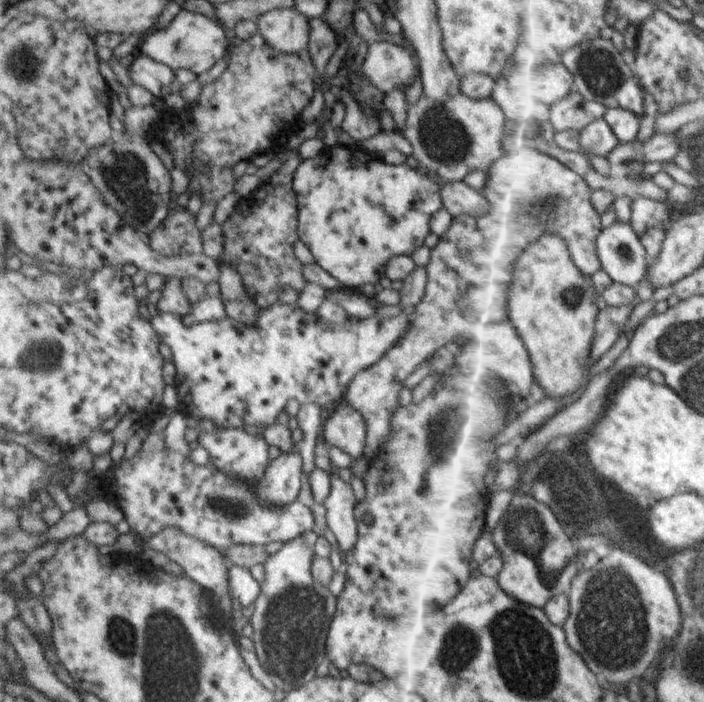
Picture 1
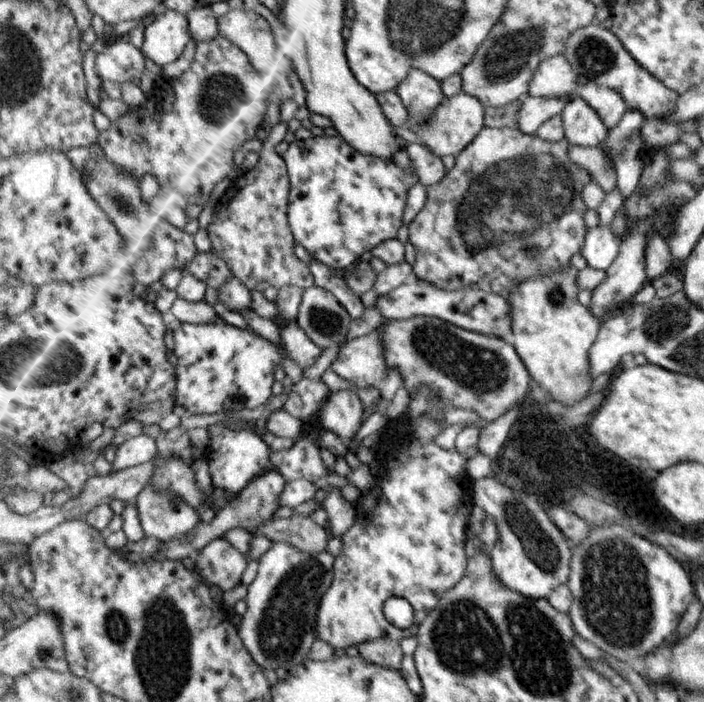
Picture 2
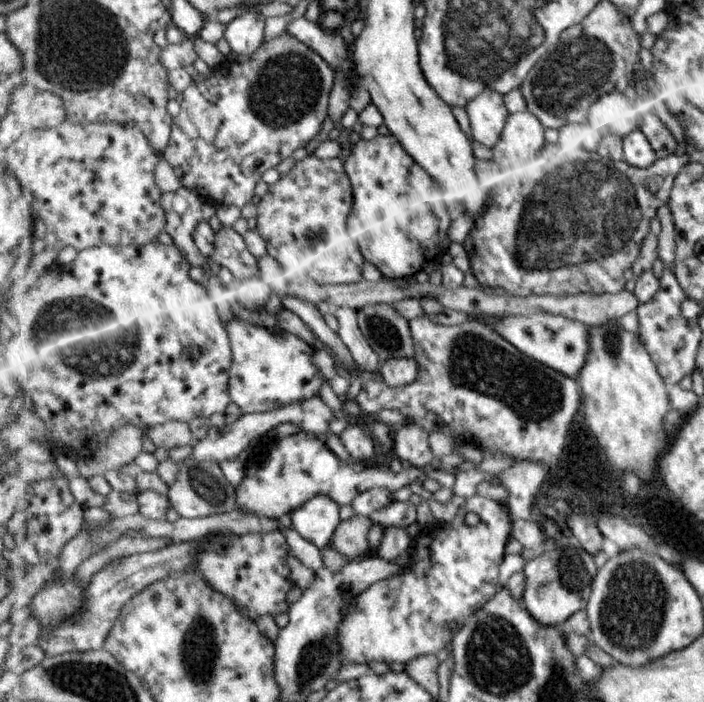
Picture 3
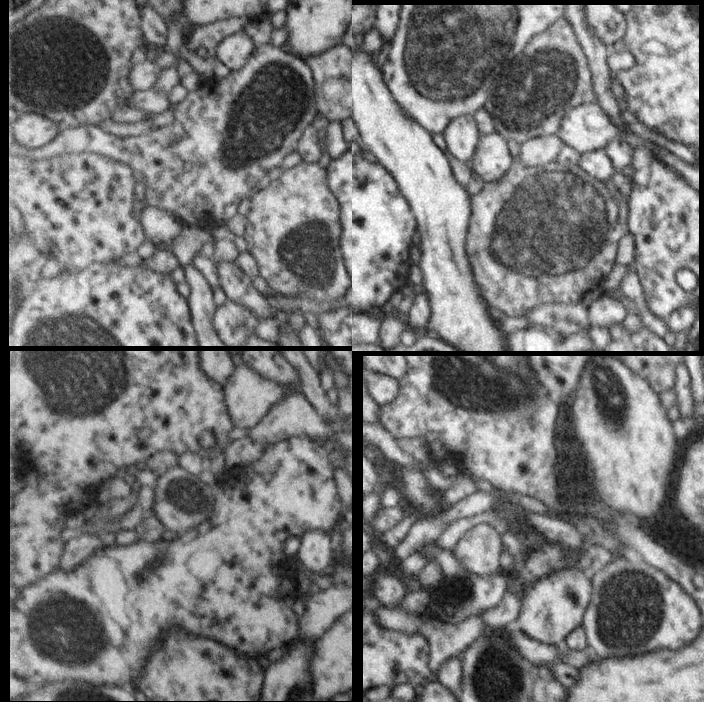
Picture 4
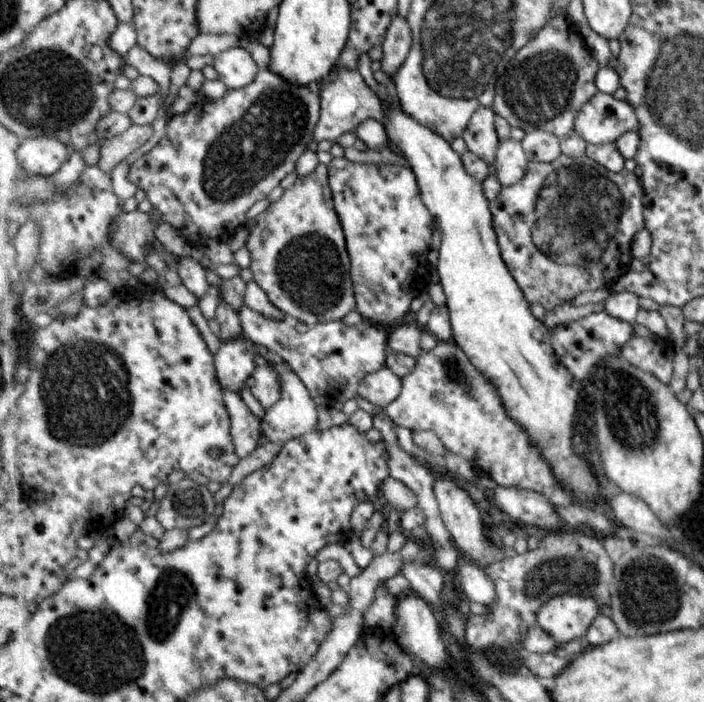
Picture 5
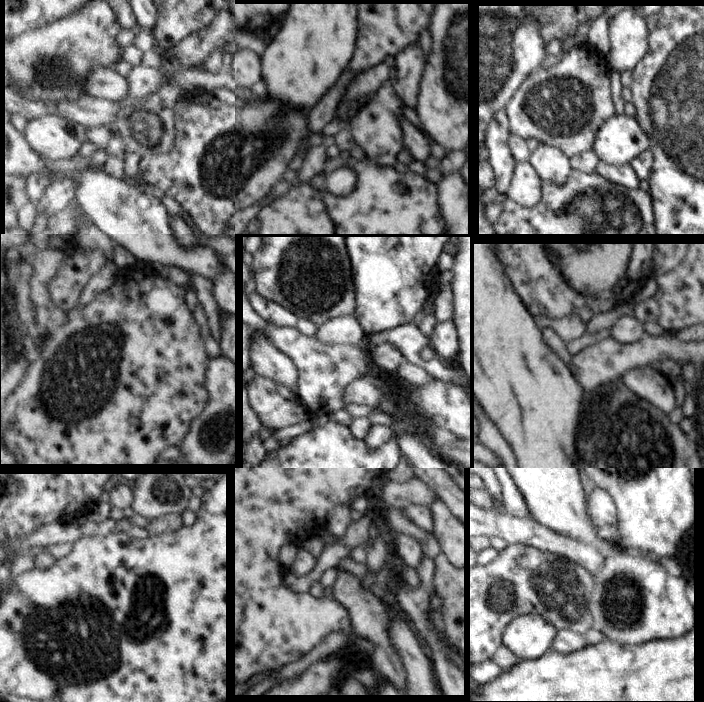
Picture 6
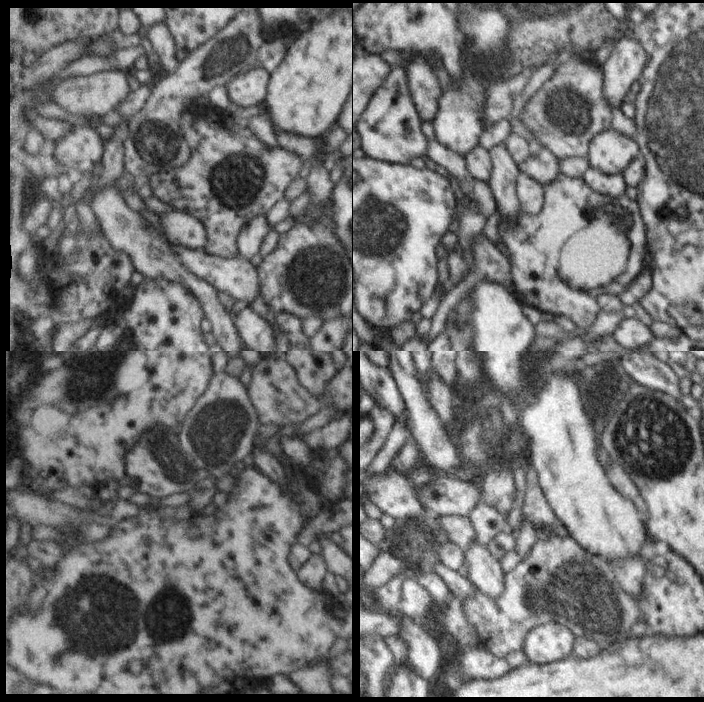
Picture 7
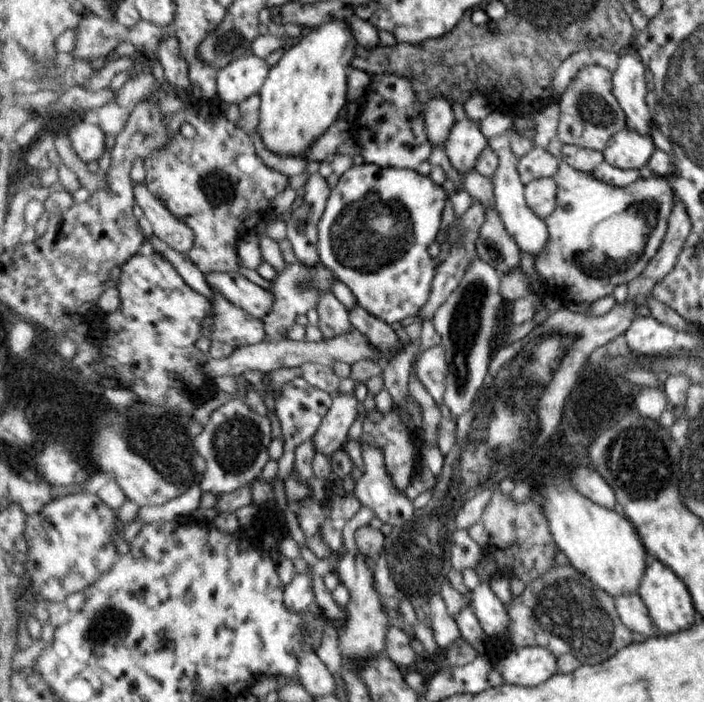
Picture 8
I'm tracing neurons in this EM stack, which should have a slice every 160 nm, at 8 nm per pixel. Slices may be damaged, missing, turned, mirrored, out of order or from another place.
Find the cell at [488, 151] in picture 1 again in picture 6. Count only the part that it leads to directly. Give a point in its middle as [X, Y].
[527, 186]

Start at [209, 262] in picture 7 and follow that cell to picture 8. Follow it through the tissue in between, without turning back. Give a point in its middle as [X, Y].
[255, 301]

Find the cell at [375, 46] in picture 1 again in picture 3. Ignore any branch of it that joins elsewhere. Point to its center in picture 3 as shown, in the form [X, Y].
[500, 7]

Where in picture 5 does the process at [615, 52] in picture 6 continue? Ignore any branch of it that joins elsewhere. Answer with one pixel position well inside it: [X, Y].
[607, 4]

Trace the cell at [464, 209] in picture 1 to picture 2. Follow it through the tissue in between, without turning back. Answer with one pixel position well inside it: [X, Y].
[431, 168]

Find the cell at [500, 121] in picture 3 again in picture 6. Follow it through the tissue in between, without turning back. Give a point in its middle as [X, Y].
[502, 158]

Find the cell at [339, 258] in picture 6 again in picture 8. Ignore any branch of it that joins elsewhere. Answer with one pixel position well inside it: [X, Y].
[297, 289]

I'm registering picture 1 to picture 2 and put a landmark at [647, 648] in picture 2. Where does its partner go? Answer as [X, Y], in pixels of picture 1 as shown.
[633, 665]

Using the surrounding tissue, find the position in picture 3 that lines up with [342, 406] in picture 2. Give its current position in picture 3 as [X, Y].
[391, 417]

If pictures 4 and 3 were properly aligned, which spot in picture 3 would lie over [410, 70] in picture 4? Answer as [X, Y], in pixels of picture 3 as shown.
[450, 58]

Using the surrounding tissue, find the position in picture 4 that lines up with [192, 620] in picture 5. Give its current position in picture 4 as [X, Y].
[178, 606]

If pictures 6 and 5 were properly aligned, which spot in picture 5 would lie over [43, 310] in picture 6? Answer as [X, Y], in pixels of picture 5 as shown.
[51, 332]

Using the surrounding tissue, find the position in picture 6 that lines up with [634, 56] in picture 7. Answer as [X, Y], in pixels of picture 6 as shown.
[643, 52]

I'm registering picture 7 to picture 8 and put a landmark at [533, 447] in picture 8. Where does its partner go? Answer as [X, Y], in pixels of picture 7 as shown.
[547, 435]

